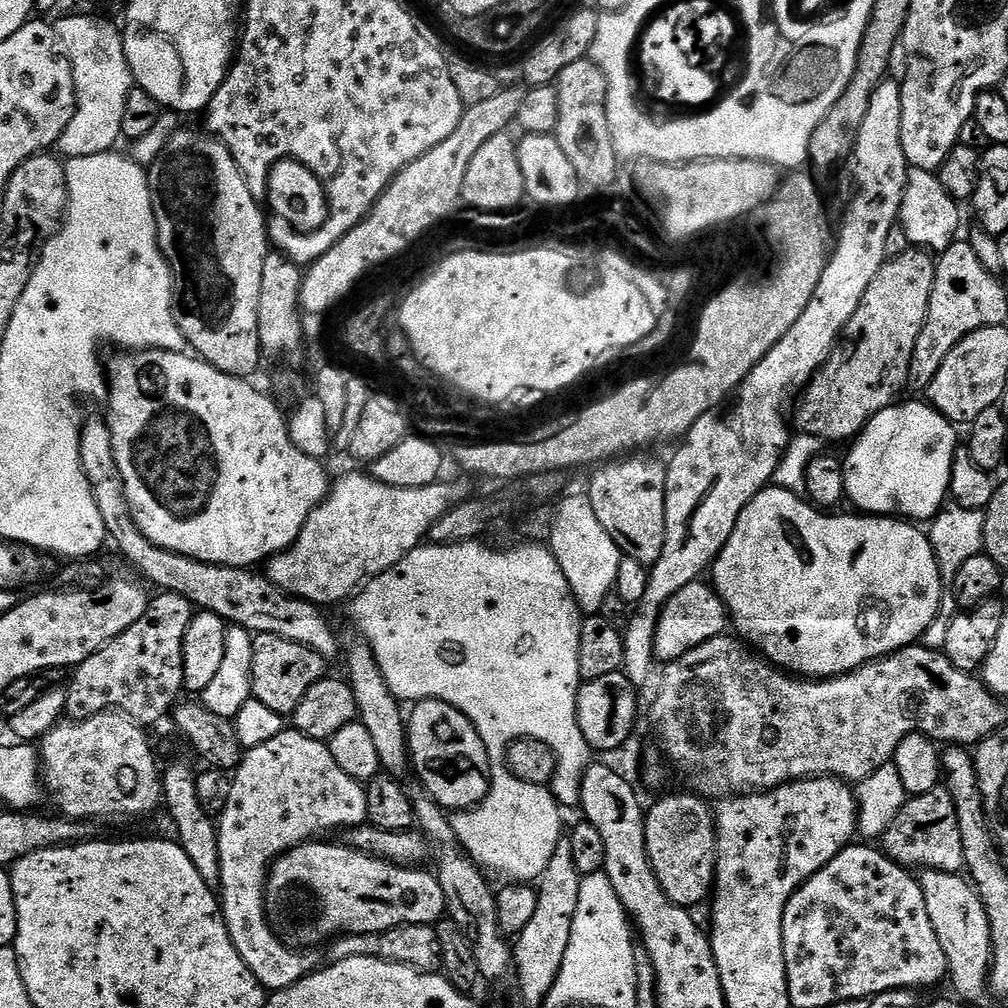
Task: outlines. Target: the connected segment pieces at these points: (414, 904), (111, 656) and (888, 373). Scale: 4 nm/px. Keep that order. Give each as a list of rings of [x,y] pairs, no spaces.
[[[328,842],[290,849],[274,861],[268,874],[264,890],[268,923],[289,948],[316,950],[312,948],[341,934],[383,934],[403,924],[435,925],[445,915],[442,886],[431,871],[391,864],[343,843],[324,843]]]
[[[160,592],[148,601],[146,614],[130,626],[118,638],[114,638],[102,650],[98,650],[86,662],[77,664],[71,673],[72,685],[67,685],[68,706],[66,716],[68,720],[85,720],[99,712],[119,710],[127,716],[132,716],[141,726],[156,724],[167,717],[175,709],[184,692],[184,675],[182,674],[182,646],[184,635],[190,626],[194,615],[192,603],[182,594]]]
[[[911,246],[904,254],[892,259],[887,259],[884,265],[878,270],[878,274],[874,274],[874,282],[870,282],[870,286],[866,289],[866,294],[862,298],[862,302],[858,306],[858,310],[854,310],[854,316],[850,318],[850,322],[844,327],[843,333],[839,340],[836,341],[836,349],[830,354],[830,358],[824,367],[813,376],[812,380],[803,389],[802,395],[799,397],[796,408],[796,420],[794,416],[794,424],[796,424],[801,433],[805,436],[816,436],[821,442],[828,442],[828,440],[847,440],[851,441],[857,437],[861,431],[867,426],[872,418],[879,411],[888,408],[897,403],[898,397],[896,395],[900,392],[900,387],[903,384],[909,383],[912,375],[912,360],[916,356],[916,343],[918,342],[918,334],[922,334],[922,326],[928,317],[928,307],[930,306],[930,294],[934,290],[934,278],[936,277],[936,260],[933,253],[921,247]]]

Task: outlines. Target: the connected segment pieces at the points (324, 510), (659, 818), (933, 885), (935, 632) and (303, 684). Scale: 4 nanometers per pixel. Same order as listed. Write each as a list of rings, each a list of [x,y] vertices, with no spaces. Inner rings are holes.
[[[348,472],[340,481],[333,483],[325,500],[313,510],[310,518],[306,518],[306,526],[302,526],[302,534],[284,552],[273,556],[266,564],[266,575],[274,586],[283,592],[289,592],[300,600],[308,600],[311,604],[327,606],[339,600],[347,601],[349,597],[360,591],[369,580],[381,576],[386,570],[393,568],[406,554],[419,548],[427,537],[430,526],[442,518],[449,508],[469,499],[469,481],[448,480],[430,486],[403,488],[402,486],[386,486],[373,479],[370,474],[364,476],[360,472]]]
[[[676,792],[673,796],[664,796],[653,808],[649,807],[644,817],[644,829],[646,830],[646,850],[650,858],[650,866],[658,878],[658,886],[666,890],[666,898],[670,898],[670,902],[692,910],[695,909],[695,904],[702,903],[704,899],[705,903],[713,895],[718,842],[716,841],[716,818],[709,801],[699,794],[689,792]]]
[[[925,868],[918,879],[926,898],[930,922],[934,922],[934,934],[938,934],[938,942],[942,942],[942,950],[946,954],[947,979],[952,980],[952,988],[957,992],[953,993],[965,1005],[982,1003],[990,996],[992,970],[992,935],[982,898],[963,875],[954,872]]]
[[[950,504],[943,507],[931,521],[932,528],[928,530],[928,537],[932,543],[935,560],[938,562],[939,574],[943,579],[946,589],[940,599],[939,614],[934,622],[930,624],[921,636],[923,647],[941,651],[946,642],[946,633],[950,628],[950,622],[959,612],[959,600],[956,599],[955,592],[950,589],[957,577],[958,571],[967,559],[979,555],[983,551],[984,545],[984,513],[976,510],[966,510],[965,507],[958,507]]]
[[[261,632],[253,635],[254,662],[252,663],[252,694],[255,700],[270,706],[280,716],[291,717],[292,711],[306,698],[306,690],[314,686],[314,682],[325,679],[326,661],[322,654],[302,646],[298,642],[290,642],[278,638],[278,634]]]

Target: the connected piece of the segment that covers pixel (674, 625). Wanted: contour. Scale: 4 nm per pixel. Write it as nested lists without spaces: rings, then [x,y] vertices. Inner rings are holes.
[[[697,582],[682,586],[682,590],[678,590],[678,594],[674,594],[670,602],[666,602],[658,618],[654,634],[654,654],[661,665],[669,664],[682,658],[682,654],[690,654],[690,650],[702,646],[702,642],[710,642],[716,636],[725,635],[729,628],[728,607],[711,583]]]

